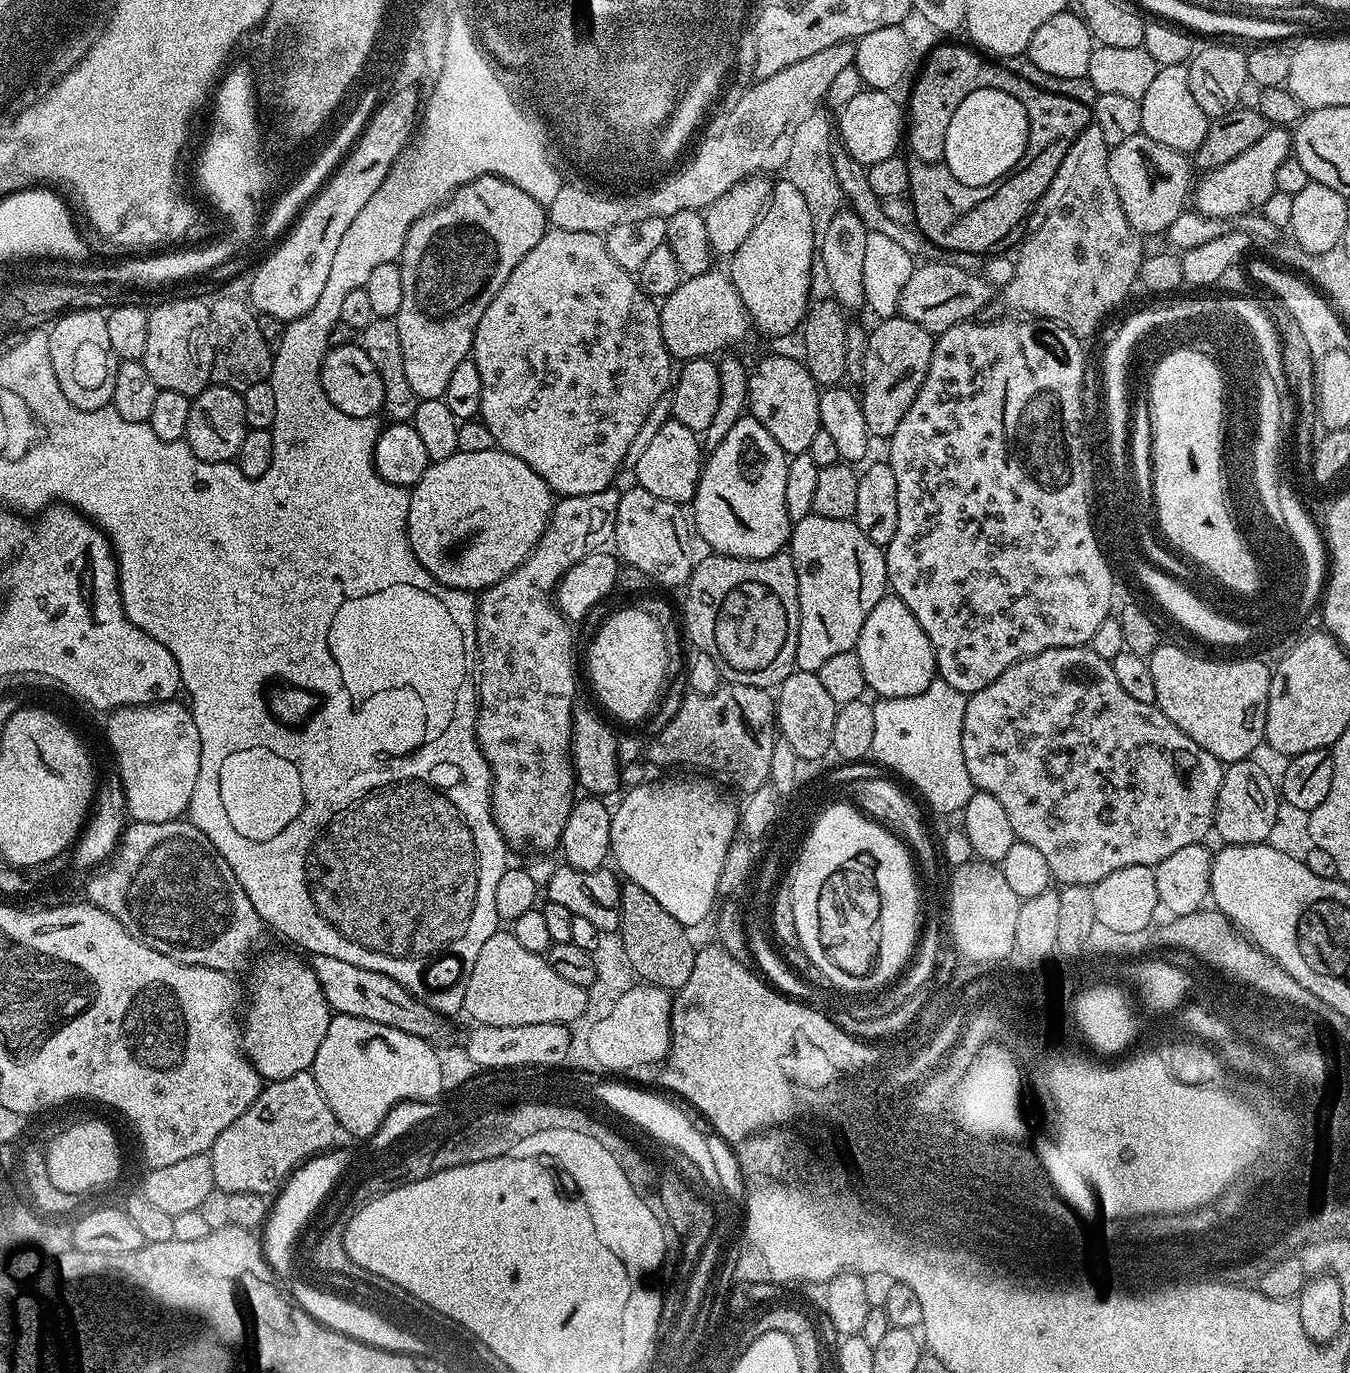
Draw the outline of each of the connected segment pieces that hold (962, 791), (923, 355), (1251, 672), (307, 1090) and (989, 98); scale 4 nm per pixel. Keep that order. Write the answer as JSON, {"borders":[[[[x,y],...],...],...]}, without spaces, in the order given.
{"borders":[[[[939,678],[932,681],[922,694],[910,698],[880,698],[872,704],[874,710],[874,746],[871,755],[880,764],[893,768],[901,781],[909,780],[924,795],[924,800],[936,812],[963,813],[966,802],[970,802],[974,791],[970,770],[966,770],[966,758],[962,758],[962,726],[966,714],[965,693],[954,690]]],[[[899,314],[881,319],[877,324],[880,325],[868,333],[865,365],[858,395],[862,414],[866,414],[869,437],[887,438],[894,434],[894,430],[898,430],[902,414],[910,410],[910,402],[914,402],[930,370],[934,336],[918,326],[918,322],[910,322]]],[[[1161,643],[1152,655],[1147,657],[1150,674],[1154,674],[1155,705],[1161,712],[1178,726],[1202,750],[1214,754],[1225,765],[1233,764],[1235,760],[1249,759],[1251,751],[1264,742],[1264,727],[1266,726],[1266,710],[1272,673],[1269,665],[1260,658],[1255,660],[1207,660],[1204,656],[1195,656],[1176,644]]],[[[311,1071],[265,1083],[246,1112],[238,1114],[212,1143],[216,1187],[227,1193],[271,1197],[305,1160],[329,1151],[335,1145],[336,1132],[334,1114]]],[[[996,89],[974,90],[962,98],[962,106],[954,110],[954,118],[950,118],[950,130],[946,130],[944,143],[945,158],[950,172],[956,172],[962,181],[970,186],[980,185],[987,180],[999,178],[1006,174],[1010,166],[1020,163],[1022,152],[1027,144],[1028,118],[1026,110],[1018,99]]]]}

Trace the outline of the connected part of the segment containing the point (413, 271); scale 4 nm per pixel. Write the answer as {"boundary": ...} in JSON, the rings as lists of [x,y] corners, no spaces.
{"boundary":[[[479,176],[456,189],[444,203],[432,209],[410,226],[404,249],[398,261],[402,270],[402,306],[395,322],[398,338],[402,338],[402,362],[406,366],[406,382],[420,400],[439,400],[450,383],[450,373],[458,362],[469,359],[474,330],[486,314],[486,306],[494,302],[494,294],[502,290],[502,282],[510,278],[510,270],[542,242],[546,231],[545,205],[534,202],[526,190],[518,190],[501,176]]]}

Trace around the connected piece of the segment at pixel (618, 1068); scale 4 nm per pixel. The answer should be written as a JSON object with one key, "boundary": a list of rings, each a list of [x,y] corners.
{"boundary":[[[647,982],[633,983],[622,994],[621,1000],[608,1017],[593,1025],[592,1053],[595,1053],[598,1065],[603,1070],[620,1074],[627,1074],[630,1066],[641,1066],[642,1062],[648,1062],[653,1066],[659,1065],[668,1055],[668,1048],[671,1046],[672,1003],[673,997],[665,989]]]}

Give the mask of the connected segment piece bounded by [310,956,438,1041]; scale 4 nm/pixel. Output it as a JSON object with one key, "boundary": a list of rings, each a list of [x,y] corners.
{"boundary":[[[312,956],[310,967],[322,986],[322,994],[333,1013],[366,1018],[370,1022],[397,1028],[406,1034],[421,1036],[426,1041],[433,1039],[438,1013],[417,996],[410,995],[401,984],[394,982],[394,978],[378,974],[374,970],[362,970],[362,966],[353,966],[350,962],[338,962],[338,958],[329,956]]]}

